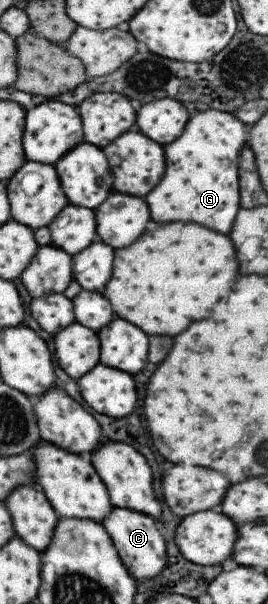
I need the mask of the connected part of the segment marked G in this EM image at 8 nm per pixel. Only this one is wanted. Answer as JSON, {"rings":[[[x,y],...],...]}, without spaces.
{"rings":[[[215,107],[194,112],[189,116],[179,136],[162,147],[165,161],[162,177],[159,183],[143,197],[152,223],[154,221],[156,223],[190,221],[190,223],[204,225],[222,235],[230,231],[240,199],[237,163],[241,147],[246,146],[243,126],[244,124],[238,121],[232,113],[218,111]]]}

